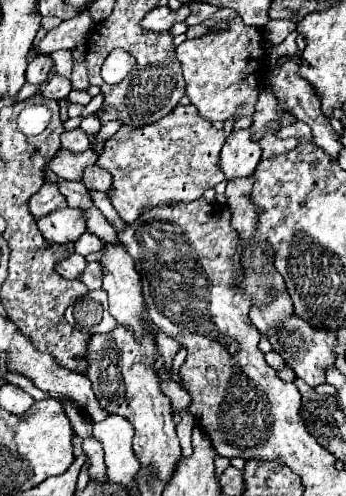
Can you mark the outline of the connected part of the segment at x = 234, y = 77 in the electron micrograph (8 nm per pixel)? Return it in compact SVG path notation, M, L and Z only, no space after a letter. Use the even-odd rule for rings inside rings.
M240 17L228 21L228 25L230 27L226 31L218 29L200 39L188 39L176 47L176 57L182 63L182 73L186 79L186 95L210 121L252 115L258 97L260 69L266 69L262 31L244 25Z

